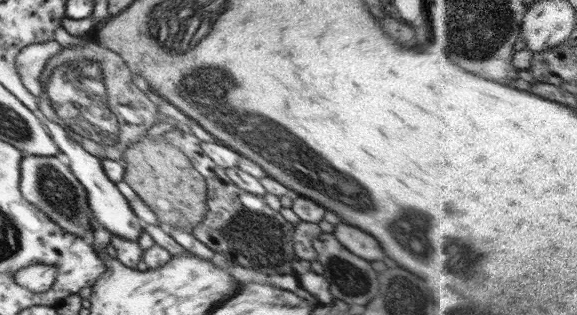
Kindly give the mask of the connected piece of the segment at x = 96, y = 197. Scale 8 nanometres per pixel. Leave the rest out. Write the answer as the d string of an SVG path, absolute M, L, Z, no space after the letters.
M44 115L40 116L42 126L47 129L48 135L54 140L58 149L66 154L68 158L67 165L71 172L77 177L77 180L85 187L87 191L87 200L90 209L97 220L112 232L113 235L132 240L139 240L142 230L141 219L133 212L128 200L117 189L115 183L105 174L101 159L89 154L76 140L73 140L67 131L68 126L61 126Z

